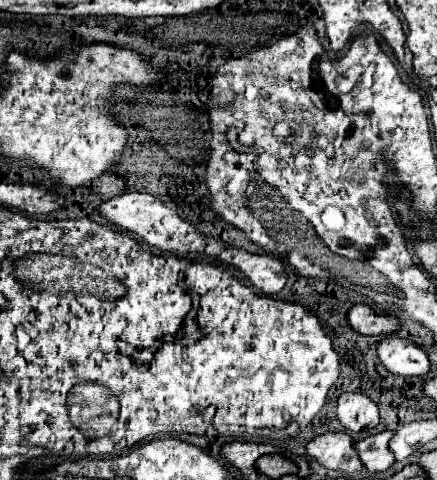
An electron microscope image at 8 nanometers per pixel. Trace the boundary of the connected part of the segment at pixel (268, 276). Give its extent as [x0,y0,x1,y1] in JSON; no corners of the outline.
[216,248,284,294]

